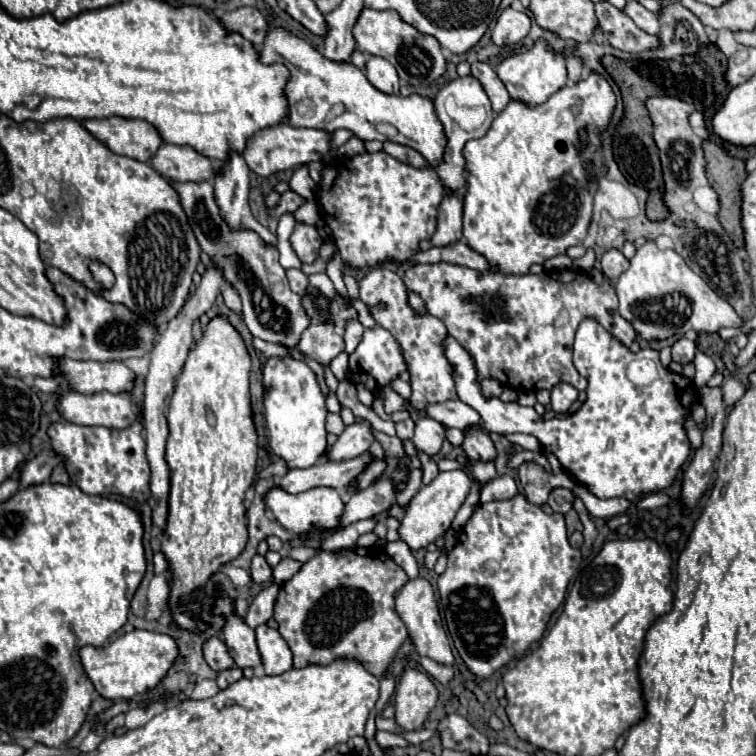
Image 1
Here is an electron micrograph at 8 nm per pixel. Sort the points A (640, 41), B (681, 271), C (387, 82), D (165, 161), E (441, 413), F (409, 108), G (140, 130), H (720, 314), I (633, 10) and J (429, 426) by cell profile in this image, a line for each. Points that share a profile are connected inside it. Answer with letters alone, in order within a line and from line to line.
A
B H
C
D
E
F
G
I
J

